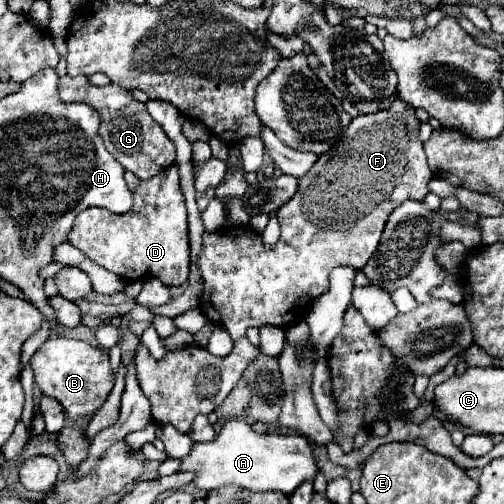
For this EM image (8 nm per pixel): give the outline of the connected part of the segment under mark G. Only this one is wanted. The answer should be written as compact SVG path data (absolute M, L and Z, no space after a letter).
M64 76L58 82L58 92L62 102L86 102L98 110L102 118L100 136L104 138L104 146L124 166L124 170L130 170L138 178L146 180L158 174L160 170L164 170L166 166L174 164L174 158L176 158L174 142L164 134L160 124L156 124L150 118L150 114L146 112L146 106L134 100L128 90L120 88L118 84L96 88L84 76L76 76L76 78Z

